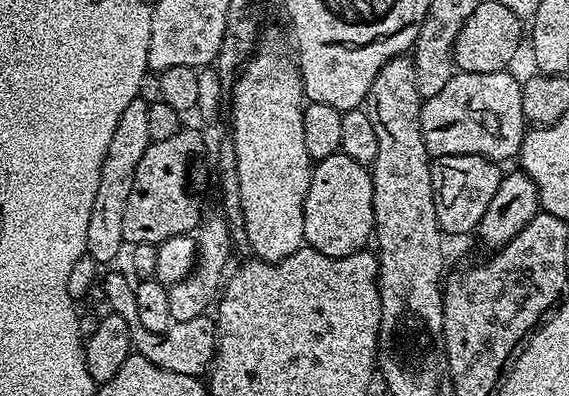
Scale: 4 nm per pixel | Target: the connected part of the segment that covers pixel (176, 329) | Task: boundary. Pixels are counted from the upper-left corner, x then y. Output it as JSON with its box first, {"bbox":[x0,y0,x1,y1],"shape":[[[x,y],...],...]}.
{"bbox":[102,273,216,378],"shape":[[[108,273],[104,277],[102,288],[107,308],[113,313],[122,315],[122,319],[126,319],[126,327],[130,331],[135,352],[150,359],[150,363],[174,371],[178,375],[203,378],[211,370],[212,360],[216,358],[216,322],[211,316],[173,321],[164,333],[146,331],[146,327],[138,323],[138,311],[134,307],[134,285],[131,280],[128,282],[120,273]]]}

